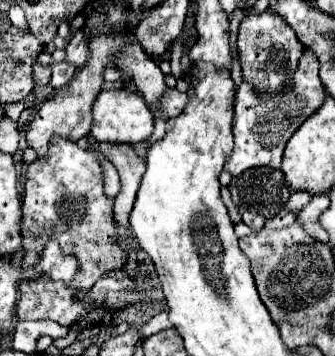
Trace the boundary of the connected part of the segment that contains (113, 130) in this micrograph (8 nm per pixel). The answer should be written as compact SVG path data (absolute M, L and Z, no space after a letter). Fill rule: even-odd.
M109 89L101 91L93 103L93 125L91 135L99 143L141 143L153 133L153 115L139 93L129 89Z

